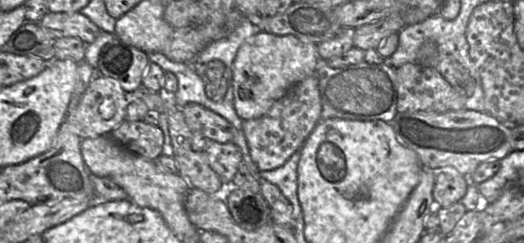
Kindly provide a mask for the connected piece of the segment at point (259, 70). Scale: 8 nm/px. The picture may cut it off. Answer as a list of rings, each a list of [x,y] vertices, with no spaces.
[[[259,32],[241,46],[232,65],[234,108],[237,115],[243,121],[265,115],[294,85],[315,75],[320,61],[316,44],[303,42],[292,35],[278,36]]]

